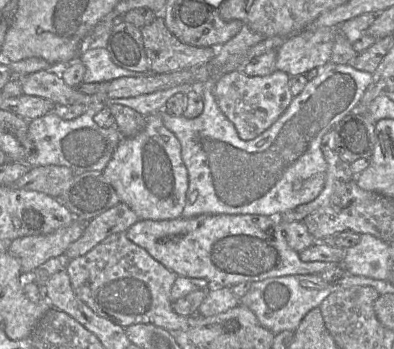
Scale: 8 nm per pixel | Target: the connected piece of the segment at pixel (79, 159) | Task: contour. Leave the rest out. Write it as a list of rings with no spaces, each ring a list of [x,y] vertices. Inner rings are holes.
[[[87,105],[86,111],[72,120],[63,119],[59,111],[61,107],[41,117],[28,121],[28,136],[33,150],[25,163],[29,167],[43,165],[60,165],[68,167],[74,174],[89,171],[103,172],[116,150],[122,136],[116,126],[102,128],[94,122],[94,115],[100,109],[107,108],[101,105]]]

